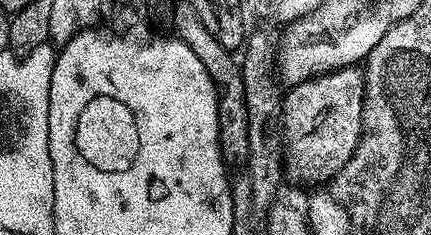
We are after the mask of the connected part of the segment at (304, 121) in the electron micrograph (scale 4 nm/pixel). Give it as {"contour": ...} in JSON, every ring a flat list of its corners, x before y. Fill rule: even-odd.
{"contour":[[358,66,319,72,293,85,282,98,282,138,284,176,289,180,310,180,313,176,329,181,352,158,362,137,362,111,366,78]]}

